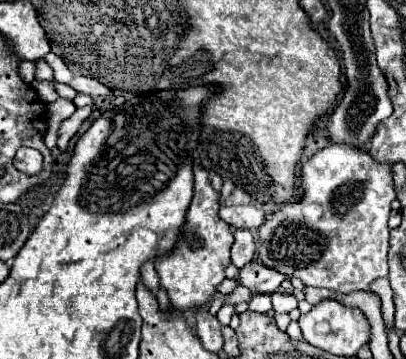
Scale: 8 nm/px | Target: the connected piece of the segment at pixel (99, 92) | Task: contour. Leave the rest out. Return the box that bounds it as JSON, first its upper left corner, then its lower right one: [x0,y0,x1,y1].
[69,74,111,98]

